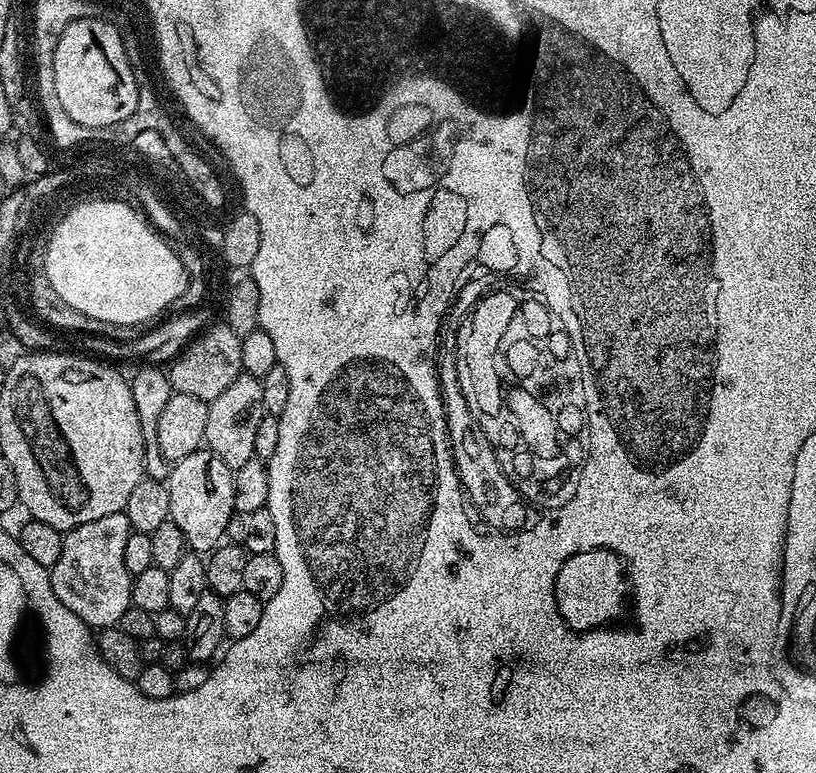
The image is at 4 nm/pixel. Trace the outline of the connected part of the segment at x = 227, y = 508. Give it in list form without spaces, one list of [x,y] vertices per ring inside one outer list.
[[[201,450],[190,454],[186,458],[175,461],[171,465],[168,479],[168,493],[170,494],[170,519],[176,523],[178,530],[186,538],[189,549],[193,553],[208,554],[225,539],[226,524],[234,513],[234,482],[232,481],[233,469],[222,462],[214,453]]]

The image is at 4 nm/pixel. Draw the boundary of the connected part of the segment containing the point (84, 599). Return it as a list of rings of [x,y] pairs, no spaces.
[[[115,512],[106,514],[106,518],[94,518],[94,522],[82,522],[82,526],[74,526],[63,533],[62,554],[50,569],[52,589],[58,602],[62,602],[66,610],[74,610],[74,614],[93,630],[117,627],[122,614],[132,607],[132,576],[126,570],[125,561],[126,538],[132,531],[126,514]]]

